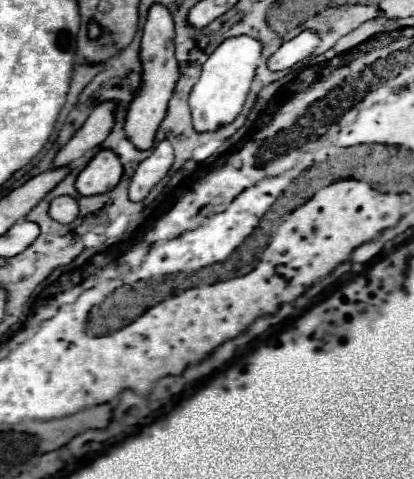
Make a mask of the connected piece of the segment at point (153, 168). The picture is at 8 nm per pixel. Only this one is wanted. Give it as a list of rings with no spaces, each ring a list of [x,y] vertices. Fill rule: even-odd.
[[[169,139],[157,143],[155,151],[135,169],[129,185],[129,199],[141,201],[149,195],[149,191],[167,175],[173,163],[173,147]]]

